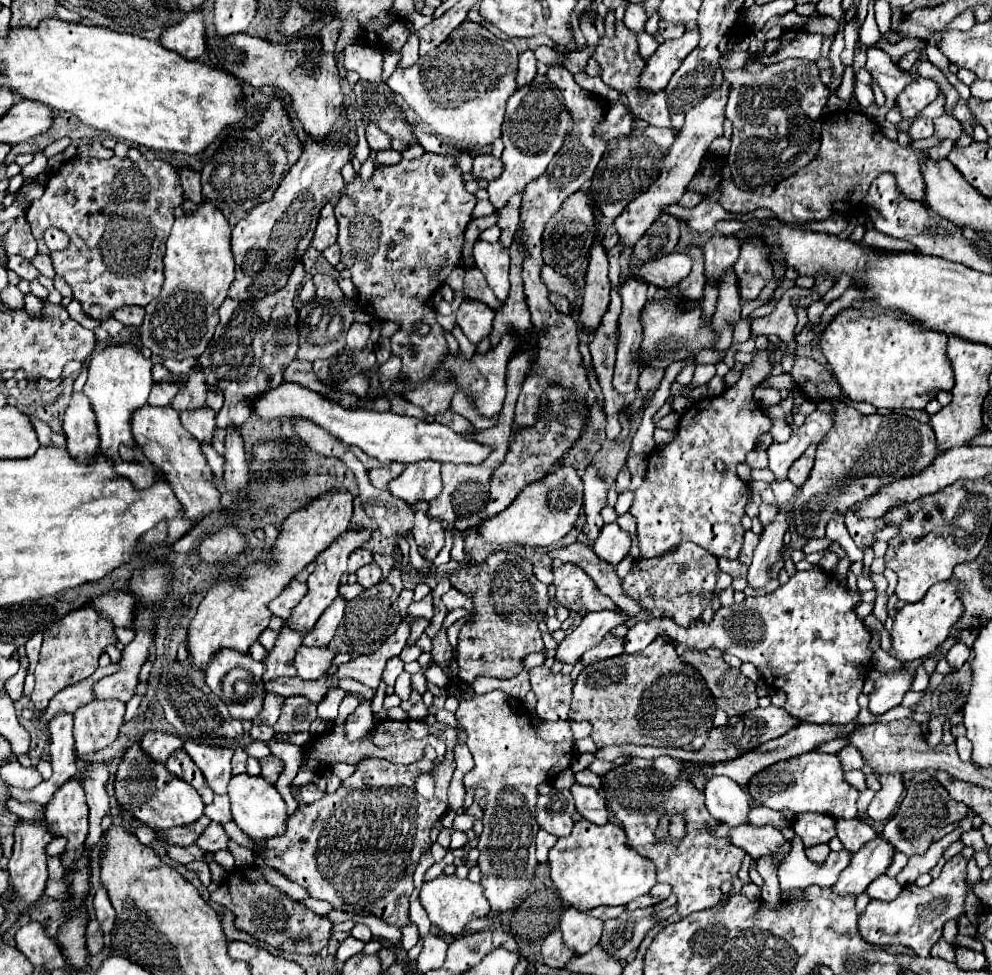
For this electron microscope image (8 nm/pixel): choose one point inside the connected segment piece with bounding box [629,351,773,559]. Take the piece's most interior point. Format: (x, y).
(683, 498)

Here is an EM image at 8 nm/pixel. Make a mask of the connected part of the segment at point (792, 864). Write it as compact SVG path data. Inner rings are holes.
M795 836L792 841L791 855L787 855L787 861L781 861L779 873L783 877L779 877L781 889L803 889L809 885L819 885L819 887L831 887L835 885L835 881L839 879L839 873L847 867L851 855L847 853L847 849L839 851L839 853L829 853L827 861L817 865L811 863L805 855L803 843L799 836Z

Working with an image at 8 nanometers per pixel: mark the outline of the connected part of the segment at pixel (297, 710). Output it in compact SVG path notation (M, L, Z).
M287 697L281 717L275 723L275 733L279 731L309 731L309 725L317 717L317 705L307 697Z

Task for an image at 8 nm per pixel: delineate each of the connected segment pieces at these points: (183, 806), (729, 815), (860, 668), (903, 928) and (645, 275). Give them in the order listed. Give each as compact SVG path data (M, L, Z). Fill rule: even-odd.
M135 741L127 749L127 753L123 755L123 759L117 767L117 773L113 779L113 795L123 809L127 809L135 819L139 819L141 823L145 823L149 827L169 829L175 825L189 825L203 815L203 801L201 801L199 793L191 785L187 785L185 781L181 781L173 773L169 773L165 765L155 765L155 761L151 761L141 751L139 741Z
M713 777L705 783L705 805L715 819L729 825L747 823L751 809L745 789L727 777Z
M815 567L811 571L795 573L789 583L779 585L773 593L761 597L745 597L743 603L733 603L729 607L721 605L715 611L711 623L695 621L689 627L681 627L675 625L675 621L671 621L669 617L659 617L649 623L637 623L625 637L625 653L641 651L659 633L667 635L681 651L707 651L709 647L715 647L723 653L739 657L743 663L753 663L767 683L785 691L787 713L809 723L847 723L859 715L857 697L863 691L863 679L871 665L871 633L865 629L863 621L855 613L855 605L859 601L861 595L857 591L851 591L847 585L841 585L835 575L819 571ZM749 635L763 635L763 641L751 643Z
M955 855L943 865L943 871L927 887L907 885L893 901L869 901L863 917L859 917L859 931L867 941L875 945L905 945L919 957L929 957L931 947L939 941L943 925L953 919L959 921L965 915L967 887L967 859Z
M669 253L655 261L649 261L641 267L631 267L631 275L637 279L643 279L645 283L651 283L661 289L677 287L677 283L689 275L693 261L687 255Z

